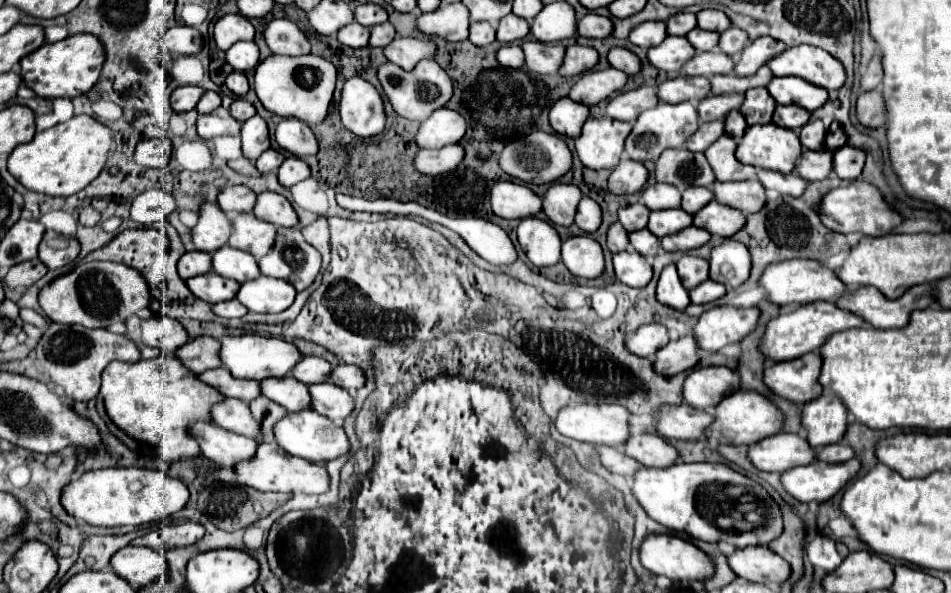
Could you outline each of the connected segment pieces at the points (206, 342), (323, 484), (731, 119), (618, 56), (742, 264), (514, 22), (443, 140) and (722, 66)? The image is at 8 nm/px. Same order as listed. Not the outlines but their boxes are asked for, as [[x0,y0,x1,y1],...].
[[176,337,220,375],[236,443,330,495],[726,111,748,139],[608,47,642,75],[710,239,752,289],[496,13,530,43],[416,109,466,149],[682,51,734,75]]

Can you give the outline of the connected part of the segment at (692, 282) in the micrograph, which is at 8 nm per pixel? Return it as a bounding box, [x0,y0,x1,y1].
[676,255,708,291]

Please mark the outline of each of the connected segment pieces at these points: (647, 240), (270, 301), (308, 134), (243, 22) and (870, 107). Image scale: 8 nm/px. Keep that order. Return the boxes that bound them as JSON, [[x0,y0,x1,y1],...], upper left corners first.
[[630,229,660,257],[236,275,296,313],[276,119,318,157],[214,15,254,51],[856,91,886,127]]

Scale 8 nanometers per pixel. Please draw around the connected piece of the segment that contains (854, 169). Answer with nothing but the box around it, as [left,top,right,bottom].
[834,145,866,181]

